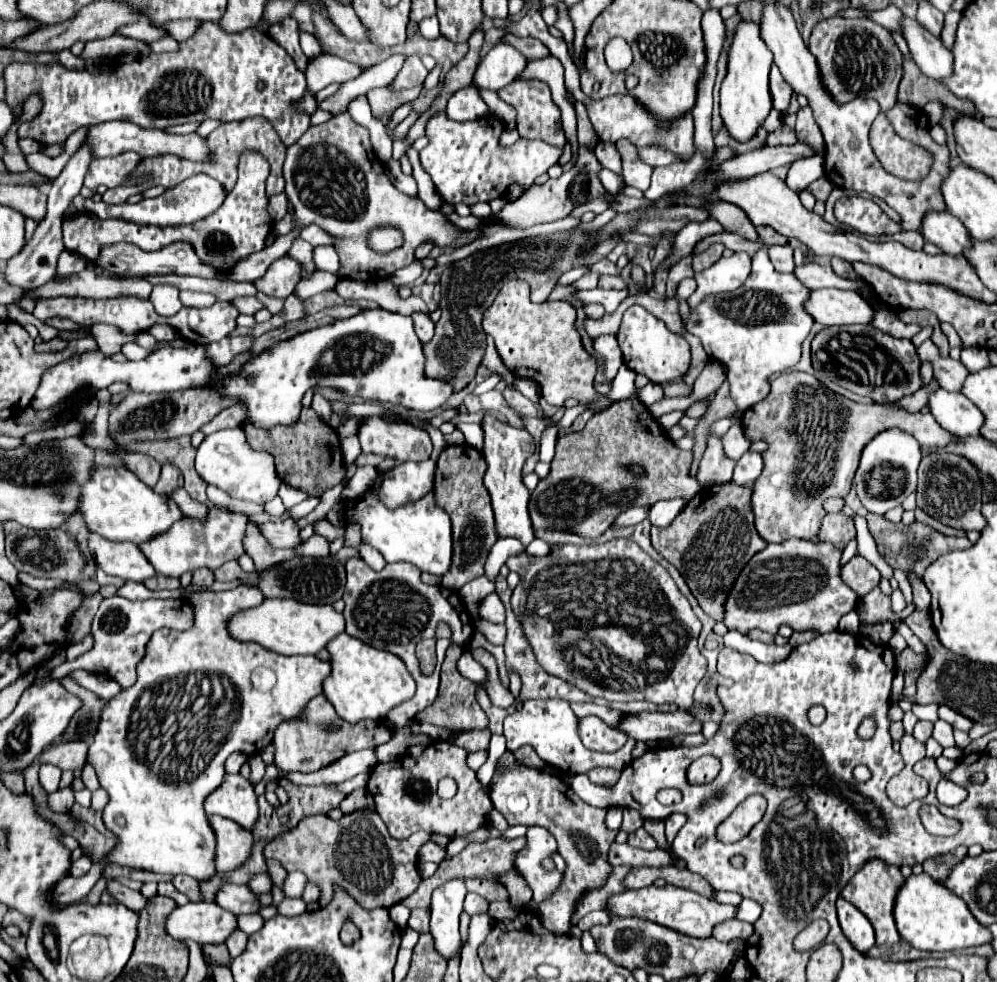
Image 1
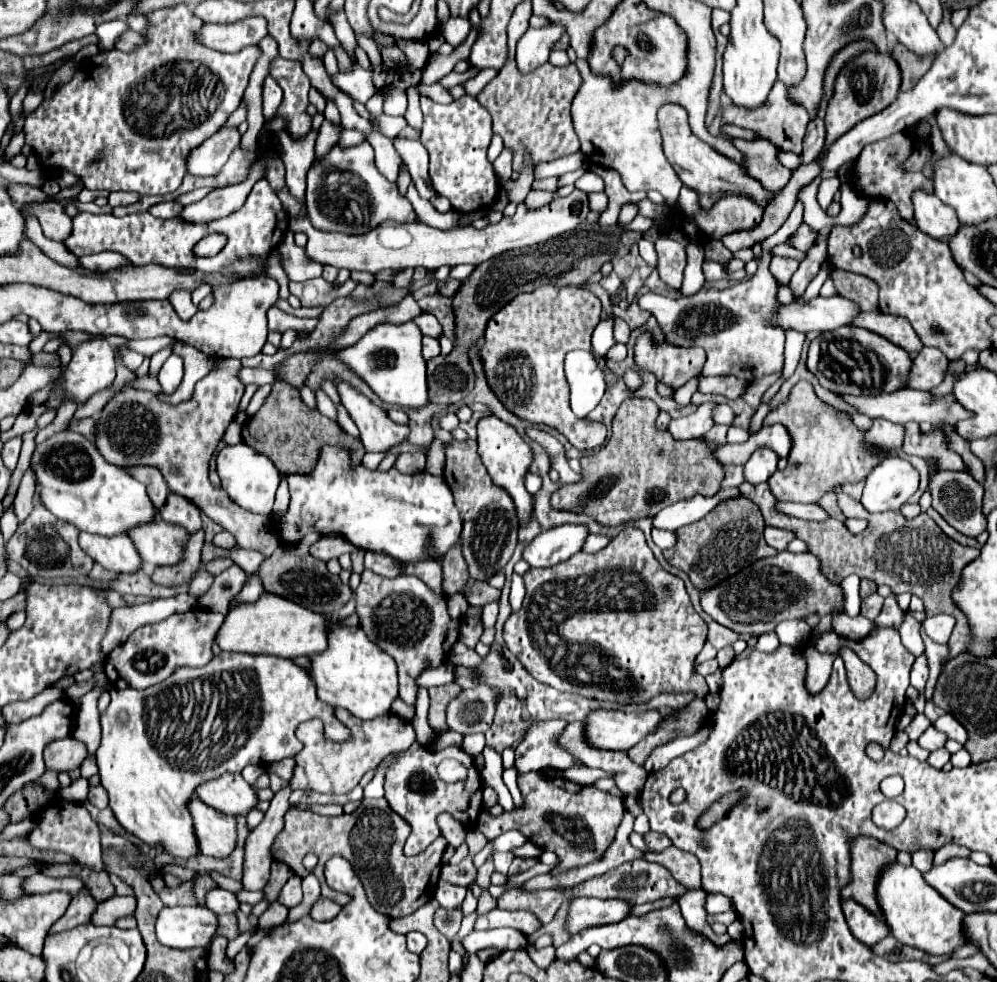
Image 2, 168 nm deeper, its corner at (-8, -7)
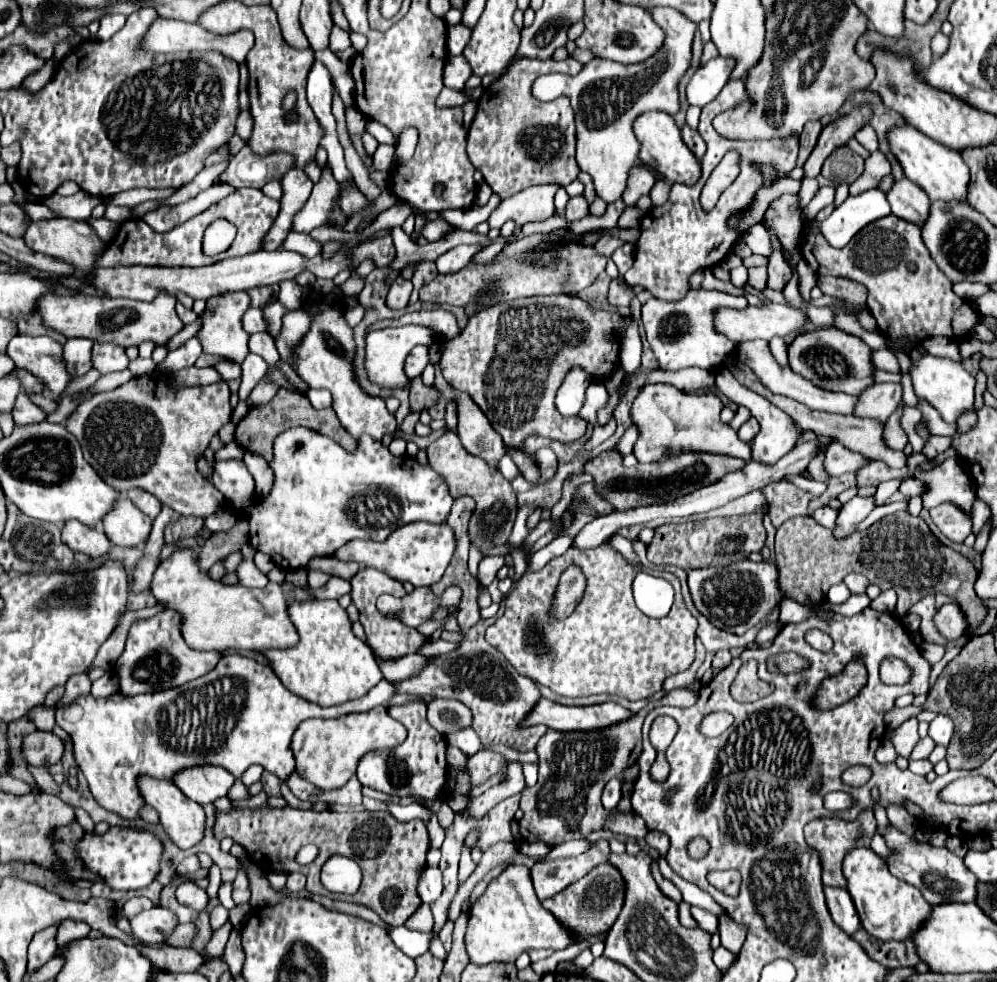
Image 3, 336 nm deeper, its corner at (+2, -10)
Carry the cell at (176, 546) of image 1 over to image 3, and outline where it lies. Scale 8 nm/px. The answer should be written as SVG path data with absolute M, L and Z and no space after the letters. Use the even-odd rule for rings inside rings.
M119 498L113 512L109 512L103 520L103 530L107 538L115 546L123 548L137 548L145 544L151 532L151 518L145 516L129 498Z

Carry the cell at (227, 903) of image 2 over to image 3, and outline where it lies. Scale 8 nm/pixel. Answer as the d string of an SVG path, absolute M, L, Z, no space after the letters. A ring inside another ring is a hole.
M185 882L185 884L181 884L181 886L177 888L175 896L177 896L179 904L189 906L189 908L193 908L195 912L205 910L207 904L209 904L207 892L205 892L203 888L199 888L195 882Z

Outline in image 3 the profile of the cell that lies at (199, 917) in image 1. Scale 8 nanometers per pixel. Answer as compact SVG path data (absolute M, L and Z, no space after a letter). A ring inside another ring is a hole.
M153 906L151 910L145 910L137 914L131 920L131 928L135 936L139 936L143 942L157 944L163 942L163 938L169 938L177 928L177 914L163 906Z

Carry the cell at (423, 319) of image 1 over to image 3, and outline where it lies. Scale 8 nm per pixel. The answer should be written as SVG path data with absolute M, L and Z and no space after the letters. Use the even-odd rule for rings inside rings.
M417 346L411 350L411 354L407 356L407 362L405 362L405 372L409 378L415 378L419 376L425 366L429 364L429 354L425 352L425 346Z

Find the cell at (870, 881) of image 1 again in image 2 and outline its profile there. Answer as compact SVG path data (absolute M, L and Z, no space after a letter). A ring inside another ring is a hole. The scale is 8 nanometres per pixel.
M863 835L849 841L849 851L851 851L851 881L847 887L843 887L841 897L861 903L879 919L883 919L879 907L875 905L875 881L879 879L877 869L895 861L897 851L887 843Z

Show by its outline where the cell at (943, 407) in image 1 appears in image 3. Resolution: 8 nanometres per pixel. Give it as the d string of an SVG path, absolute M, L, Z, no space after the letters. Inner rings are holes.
M765 340L741 342L739 348L737 348L737 356L739 356L741 362L745 362L747 366L751 366L751 370L759 376L761 384L765 384L775 394L785 394L785 396L789 396L789 398L805 404L811 410L821 410L821 412L831 412L831 414L849 414L849 412L853 412L853 400L857 400L857 396L851 396L851 394L845 394L845 392L839 394L839 392L829 392L829 390L817 388L809 380L797 376L791 368L781 368L775 362L775 358L771 356L769 342L765 342Z

